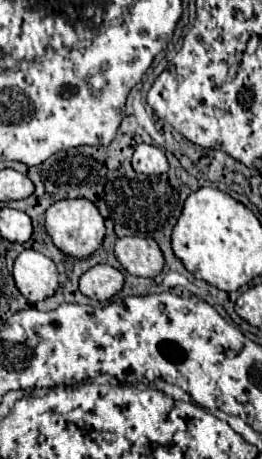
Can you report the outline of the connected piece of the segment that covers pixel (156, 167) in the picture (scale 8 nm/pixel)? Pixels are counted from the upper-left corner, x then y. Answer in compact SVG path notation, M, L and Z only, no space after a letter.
M139 144L133 154L133 168L143 174L163 174L167 172L165 152L151 144Z

